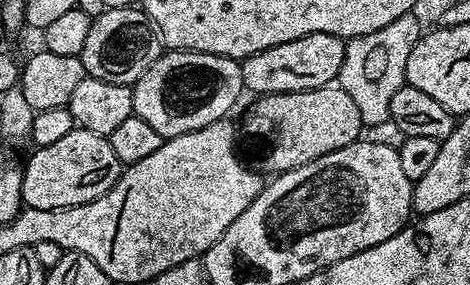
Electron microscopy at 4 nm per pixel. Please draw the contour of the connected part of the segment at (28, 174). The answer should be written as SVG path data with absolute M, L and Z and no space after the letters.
M74 126L67 137L36 148L32 153L34 155L23 163L21 202L35 209L63 209L95 201L113 188L123 170L108 138L79 126Z

